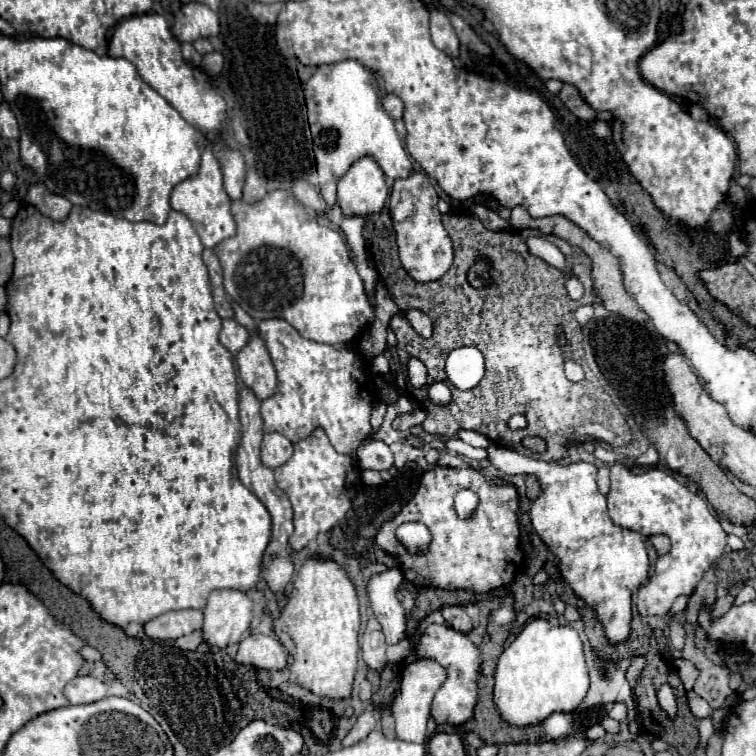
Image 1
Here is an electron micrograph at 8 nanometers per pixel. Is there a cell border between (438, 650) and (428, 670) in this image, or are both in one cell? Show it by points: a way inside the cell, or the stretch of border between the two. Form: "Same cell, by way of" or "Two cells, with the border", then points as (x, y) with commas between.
Two cells, with the border (414, 658), (433, 659), (440, 663), (446, 672), (446, 680), (440, 685), (433, 698), (431, 717)

